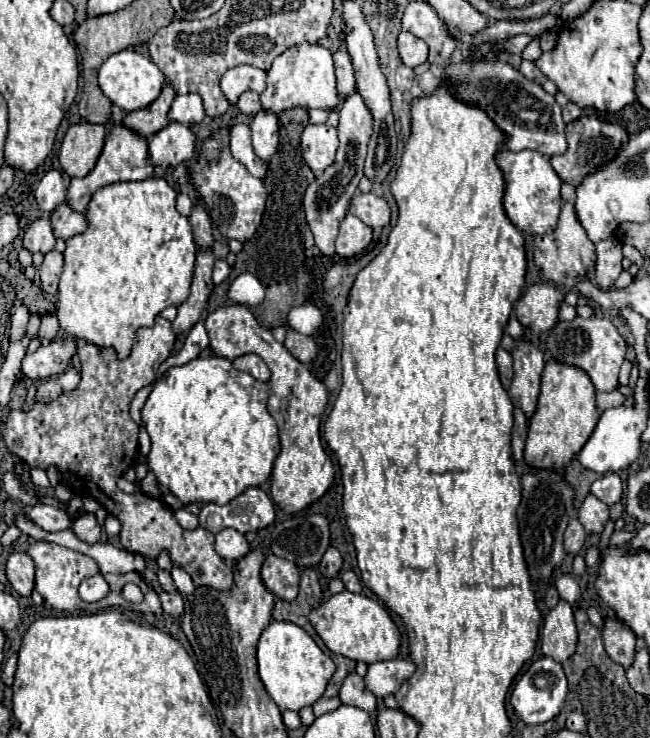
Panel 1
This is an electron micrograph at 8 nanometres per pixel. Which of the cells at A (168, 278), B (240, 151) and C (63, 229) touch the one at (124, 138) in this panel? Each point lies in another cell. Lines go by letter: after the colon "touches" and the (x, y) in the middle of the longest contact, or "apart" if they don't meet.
A: touches (115, 182)
B: apart
C: touches (73, 208)

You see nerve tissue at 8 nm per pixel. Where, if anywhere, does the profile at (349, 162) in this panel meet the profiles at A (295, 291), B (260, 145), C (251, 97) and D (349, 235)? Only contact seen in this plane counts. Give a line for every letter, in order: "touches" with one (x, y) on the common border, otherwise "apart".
A: touches (302, 203)
B: apart
C: apart
D: touches (337, 233)

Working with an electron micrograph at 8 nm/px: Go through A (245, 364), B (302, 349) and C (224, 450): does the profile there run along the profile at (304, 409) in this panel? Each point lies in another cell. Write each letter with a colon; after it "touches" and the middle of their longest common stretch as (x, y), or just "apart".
A: touches (260, 358)
B: touches (292, 354)
C: touches (278, 436)

